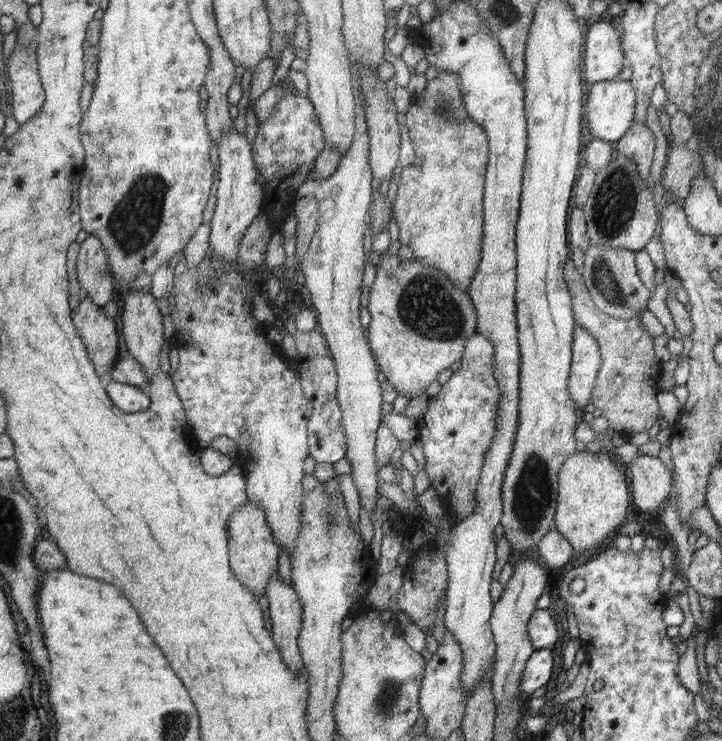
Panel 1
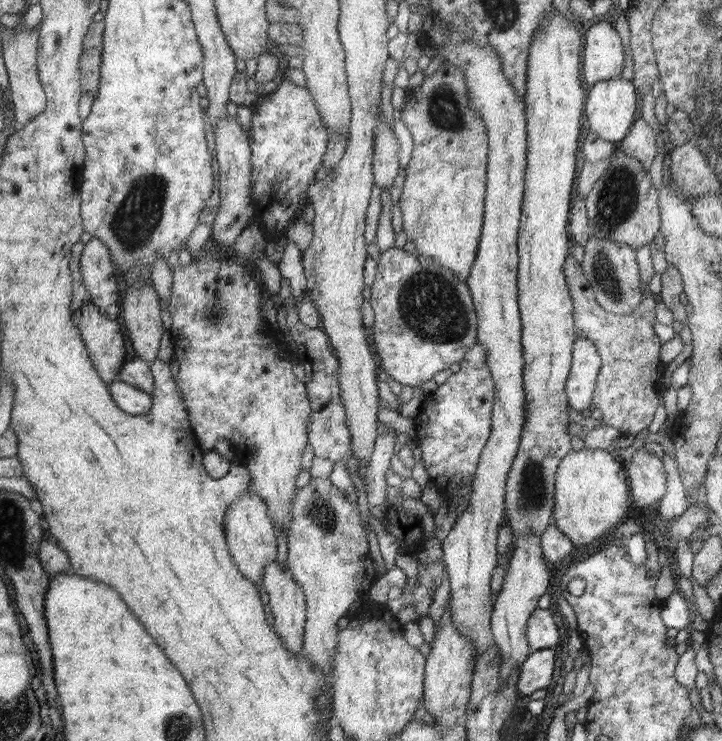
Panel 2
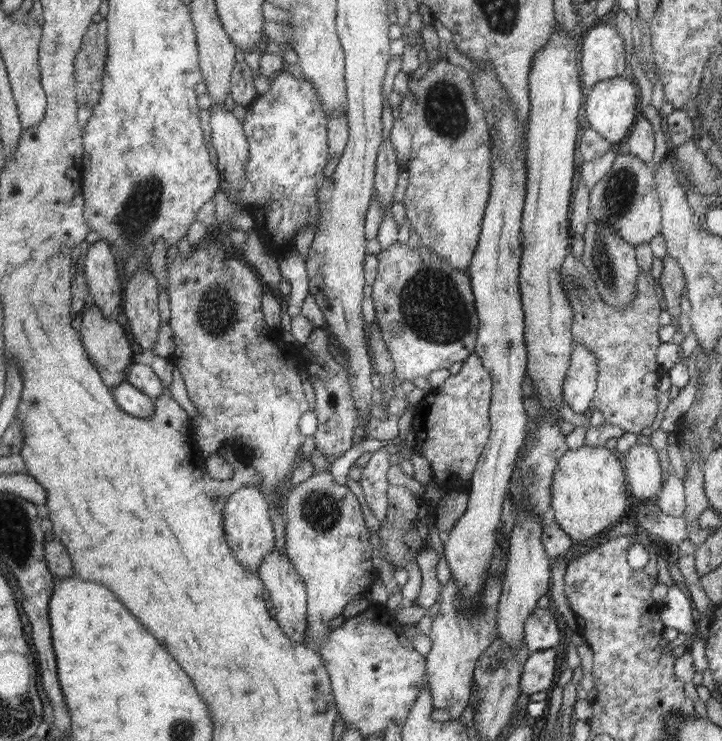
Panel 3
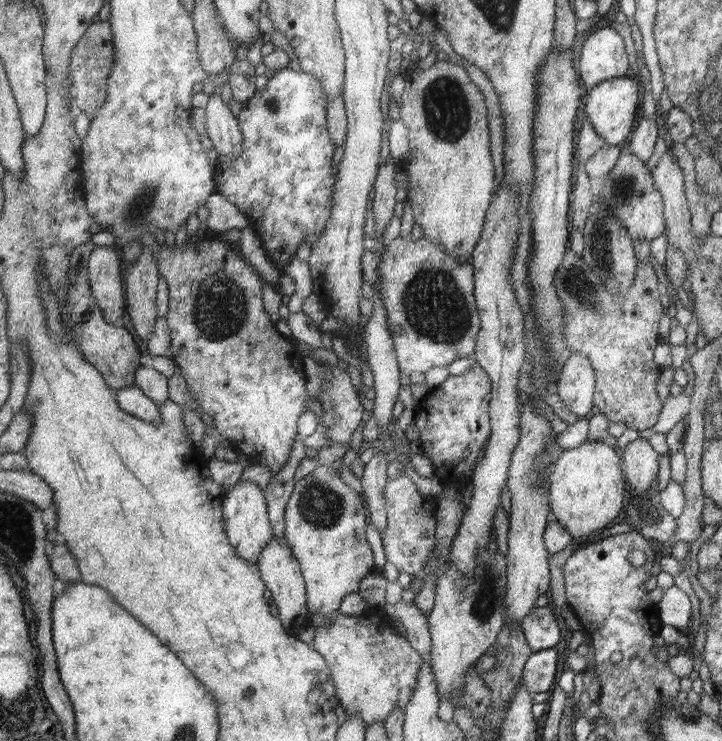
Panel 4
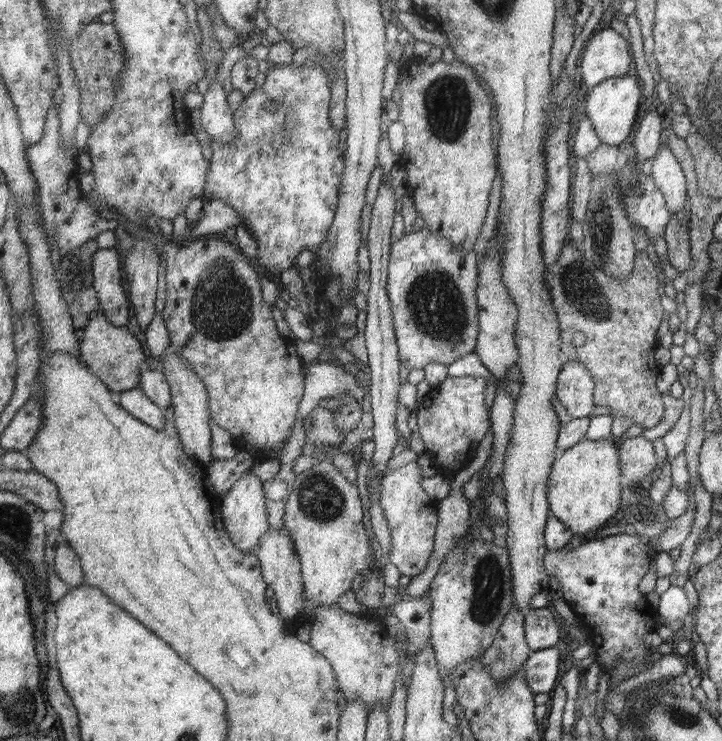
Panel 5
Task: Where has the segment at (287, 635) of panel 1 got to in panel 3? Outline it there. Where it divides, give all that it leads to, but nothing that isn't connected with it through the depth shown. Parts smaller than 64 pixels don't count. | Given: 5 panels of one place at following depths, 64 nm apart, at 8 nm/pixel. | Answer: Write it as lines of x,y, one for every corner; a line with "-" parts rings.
276,549
264,558
257,572
263,584
267,585
270,600
276,610
276,621
280,628
296,643
305,643
304,634
307,631
307,586
297,572
295,565
284,552

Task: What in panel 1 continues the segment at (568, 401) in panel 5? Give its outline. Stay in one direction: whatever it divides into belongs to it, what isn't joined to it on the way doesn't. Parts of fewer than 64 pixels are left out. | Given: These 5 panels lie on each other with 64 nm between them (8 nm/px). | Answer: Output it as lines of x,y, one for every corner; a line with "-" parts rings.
575,326
574,359
568,389
581,409
591,402
599,368
603,365
599,342
586,328

